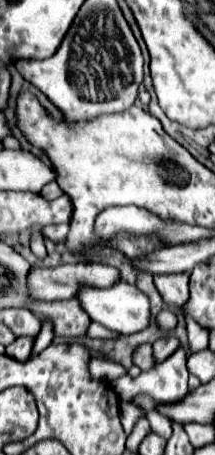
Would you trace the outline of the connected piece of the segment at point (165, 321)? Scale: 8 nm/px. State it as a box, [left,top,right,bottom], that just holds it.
[156,309,177,330]

